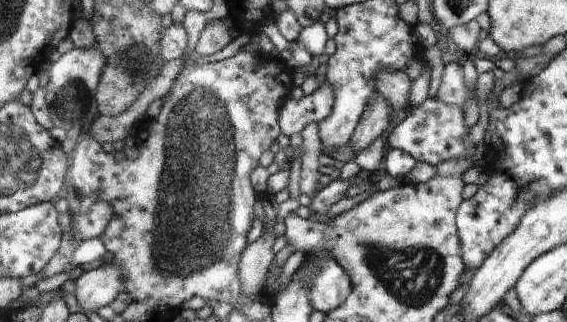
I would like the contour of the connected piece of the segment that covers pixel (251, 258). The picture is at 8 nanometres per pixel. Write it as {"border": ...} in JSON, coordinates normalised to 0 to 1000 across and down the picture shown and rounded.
{"border":[[[485,606],[460,627],[471,683],[466,689],[460,733],[436,764],[427,789],[427,811],[420,820],[420,860],[429,885],[430,919],[446,935],[455,901],[467,882],[473,832],[480,823],[478,814],[485,795],[478,767],[489,739],[481,724],[481,702],[489,693],[489,658],[492,658]]]}

